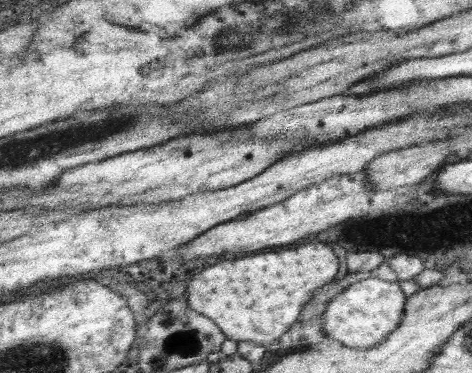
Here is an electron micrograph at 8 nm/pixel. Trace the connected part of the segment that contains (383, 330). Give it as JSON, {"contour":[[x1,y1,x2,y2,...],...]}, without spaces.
{"contour":[[370,277,328,299,328,305,322,311,323,318,320,318,320,329,323,335,338,340,342,345,368,349,376,343,382,343,398,327,404,301,406,298,397,282]]}

